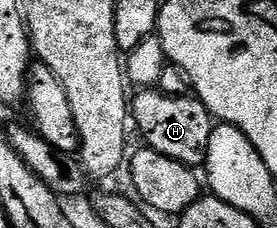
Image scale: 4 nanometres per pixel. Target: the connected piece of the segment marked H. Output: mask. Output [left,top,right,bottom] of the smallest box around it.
[130,88,214,168]

